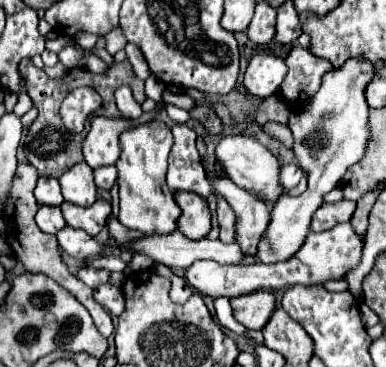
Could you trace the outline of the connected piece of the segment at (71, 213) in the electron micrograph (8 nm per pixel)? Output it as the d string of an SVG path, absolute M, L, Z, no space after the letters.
M97 199L91 207L79 207L73 203L63 203L63 217L69 227L83 229L89 235L97 235L105 227L105 219L111 215L111 203Z

